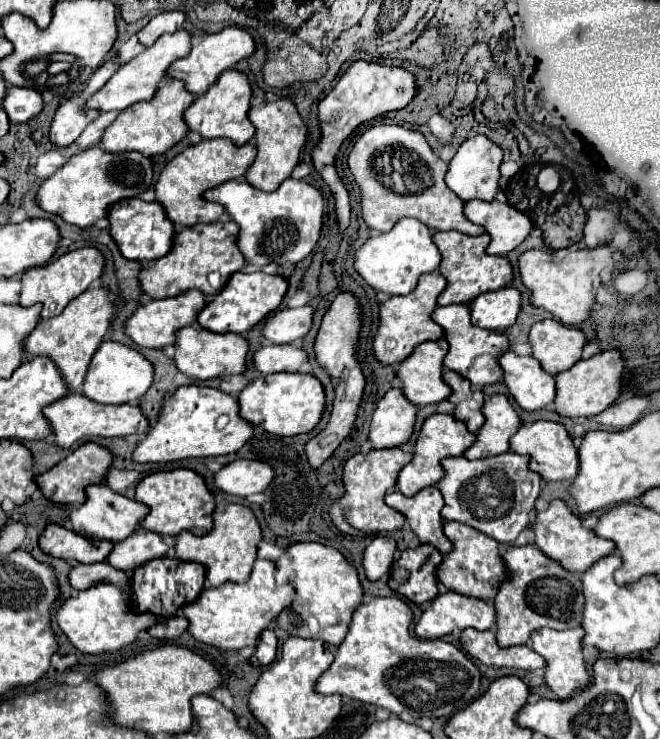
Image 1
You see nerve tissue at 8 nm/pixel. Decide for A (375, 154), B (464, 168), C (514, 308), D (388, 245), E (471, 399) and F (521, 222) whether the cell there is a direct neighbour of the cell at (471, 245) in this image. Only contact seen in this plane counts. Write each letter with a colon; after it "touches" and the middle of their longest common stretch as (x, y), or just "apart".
A: touches (461, 232)
B: apart
C: touches (486, 292)
D: touches (438, 250)
E: apart
F: touches (488, 245)

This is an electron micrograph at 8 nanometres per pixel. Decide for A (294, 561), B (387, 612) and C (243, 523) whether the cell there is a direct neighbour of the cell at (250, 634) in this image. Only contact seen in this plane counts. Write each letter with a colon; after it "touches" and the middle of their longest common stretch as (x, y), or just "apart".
A: touches (291, 583)
B: apart
C: touches (232, 581)

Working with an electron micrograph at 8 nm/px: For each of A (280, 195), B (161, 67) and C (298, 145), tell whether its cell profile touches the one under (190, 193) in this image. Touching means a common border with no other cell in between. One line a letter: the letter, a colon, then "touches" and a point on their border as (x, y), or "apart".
A: touches (215, 186)
B: apart
C: touches (252, 161)

